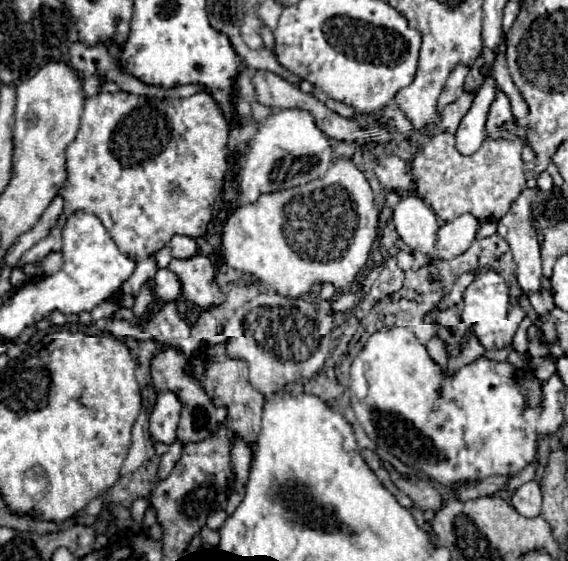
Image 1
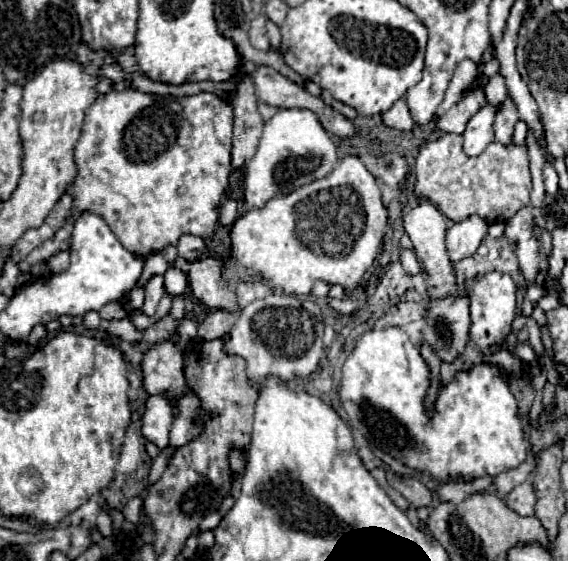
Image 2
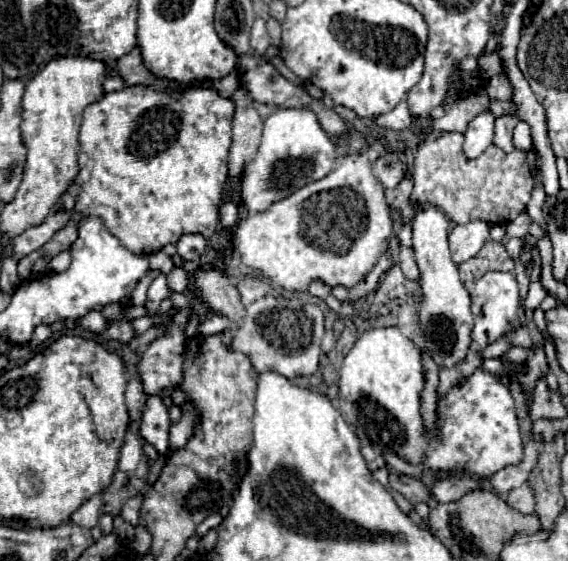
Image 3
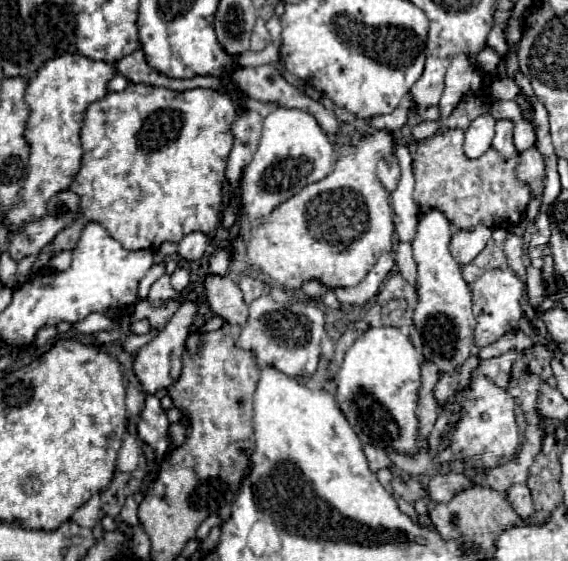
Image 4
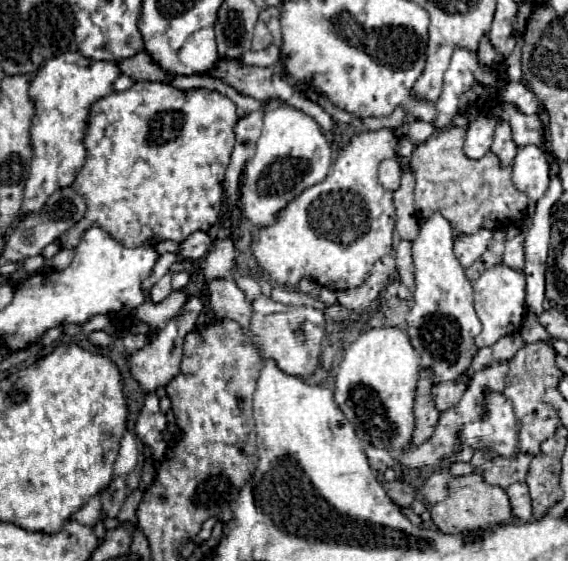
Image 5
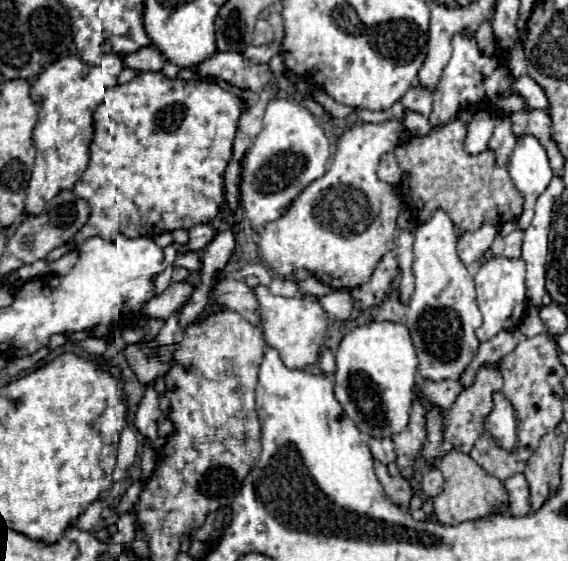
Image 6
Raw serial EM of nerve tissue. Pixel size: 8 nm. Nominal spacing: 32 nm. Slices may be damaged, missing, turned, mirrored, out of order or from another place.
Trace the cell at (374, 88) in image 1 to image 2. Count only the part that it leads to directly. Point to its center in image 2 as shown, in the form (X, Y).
(368, 49)

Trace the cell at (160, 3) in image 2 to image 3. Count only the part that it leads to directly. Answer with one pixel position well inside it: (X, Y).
(177, 37)

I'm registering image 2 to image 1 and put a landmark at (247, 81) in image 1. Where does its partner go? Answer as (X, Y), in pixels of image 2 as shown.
(253, 81)

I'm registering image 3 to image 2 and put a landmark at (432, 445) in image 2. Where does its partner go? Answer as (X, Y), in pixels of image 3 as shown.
(432, 445)

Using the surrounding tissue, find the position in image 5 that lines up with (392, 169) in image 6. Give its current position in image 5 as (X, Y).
(392, 175)

